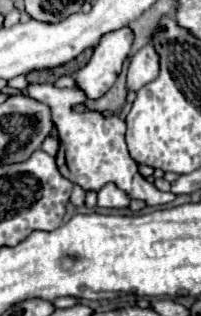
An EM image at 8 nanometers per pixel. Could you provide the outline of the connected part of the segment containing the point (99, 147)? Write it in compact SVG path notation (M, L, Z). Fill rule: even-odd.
M33 84L33 98L43 98L45 104L53 102L53 122L57 124L57 132L61 140L57 152L57 166L61 174L69 178L73 184L79 184L83 190L97 192L105 184L113 182L117 184L117 188L127 192L129 198L143 200L147 206L163 206L177 198L173 192L159 192L149 180L145 180L139 174L137 162L129 158L125 146L125 120L121 120L119 116L105 118L103 114L75 114L69 108L69 90L61 92L55 86L51 88L49 84L41 84L41 86ZM55 112L65 112L65 114L55 114Z

